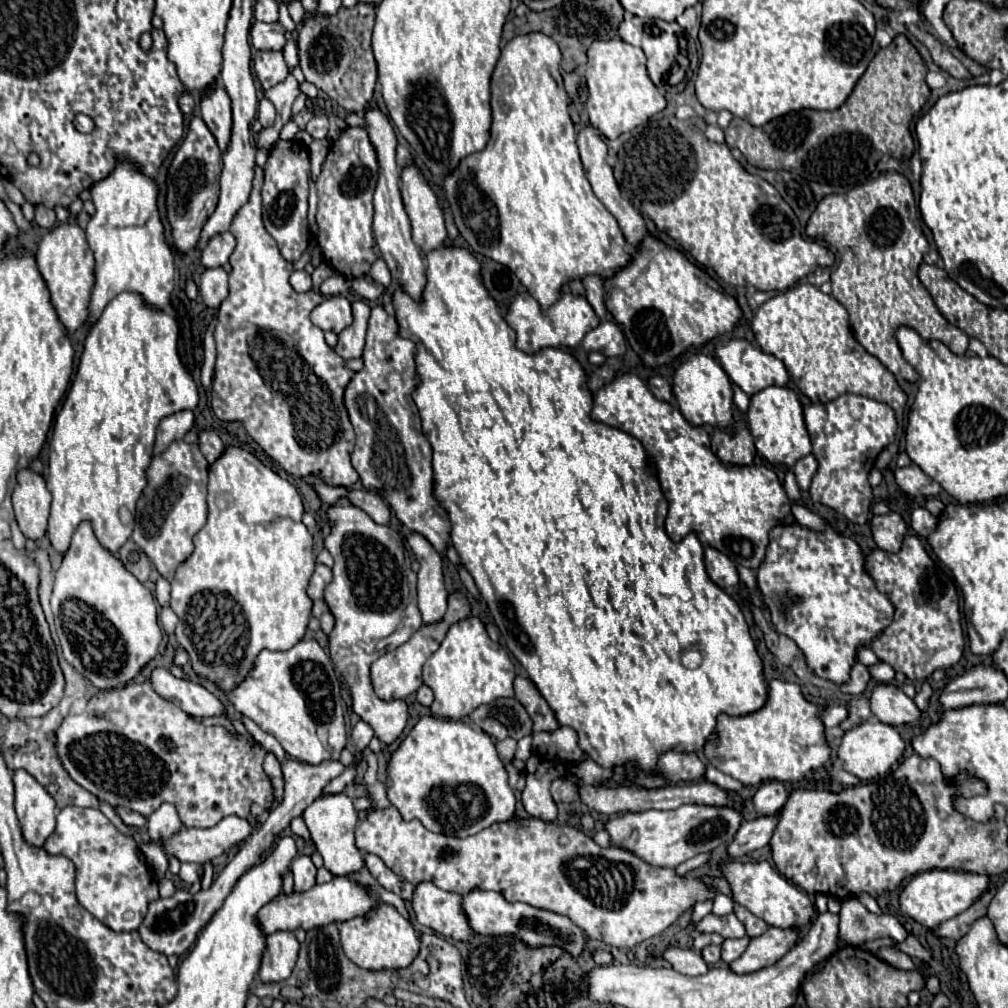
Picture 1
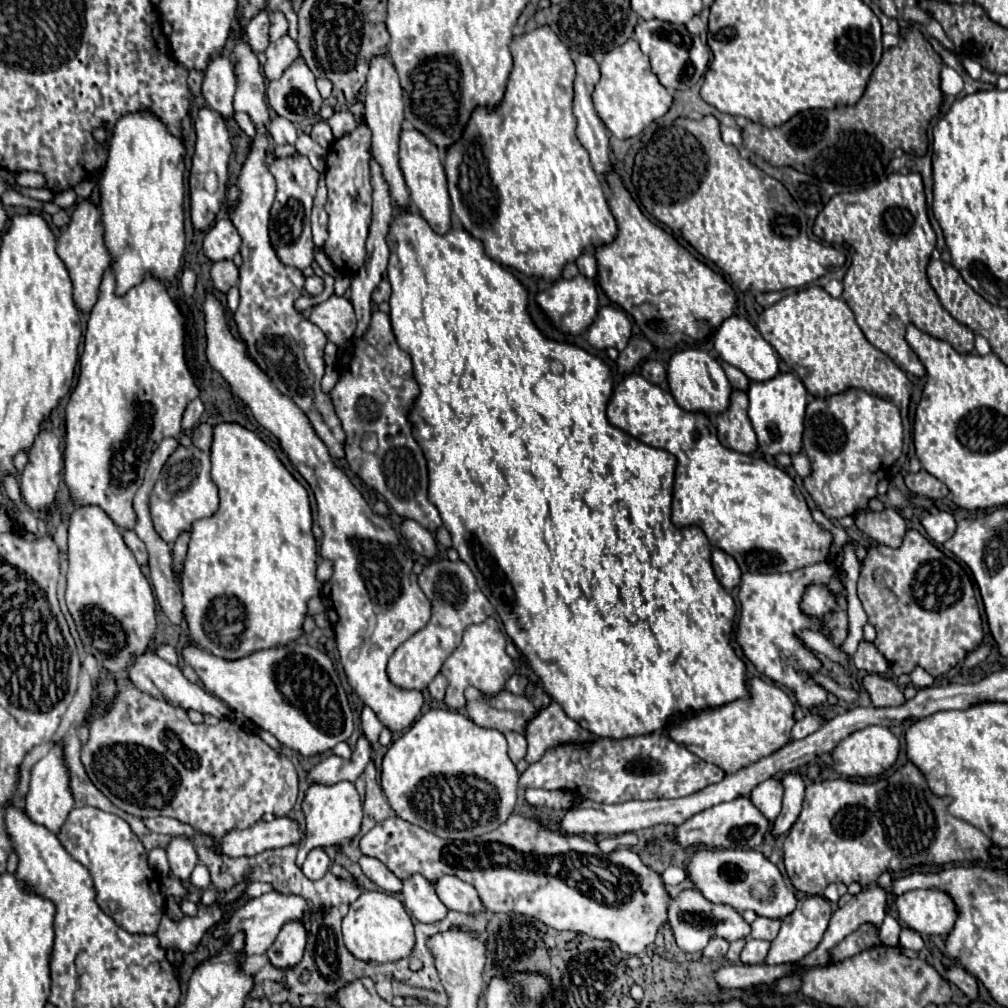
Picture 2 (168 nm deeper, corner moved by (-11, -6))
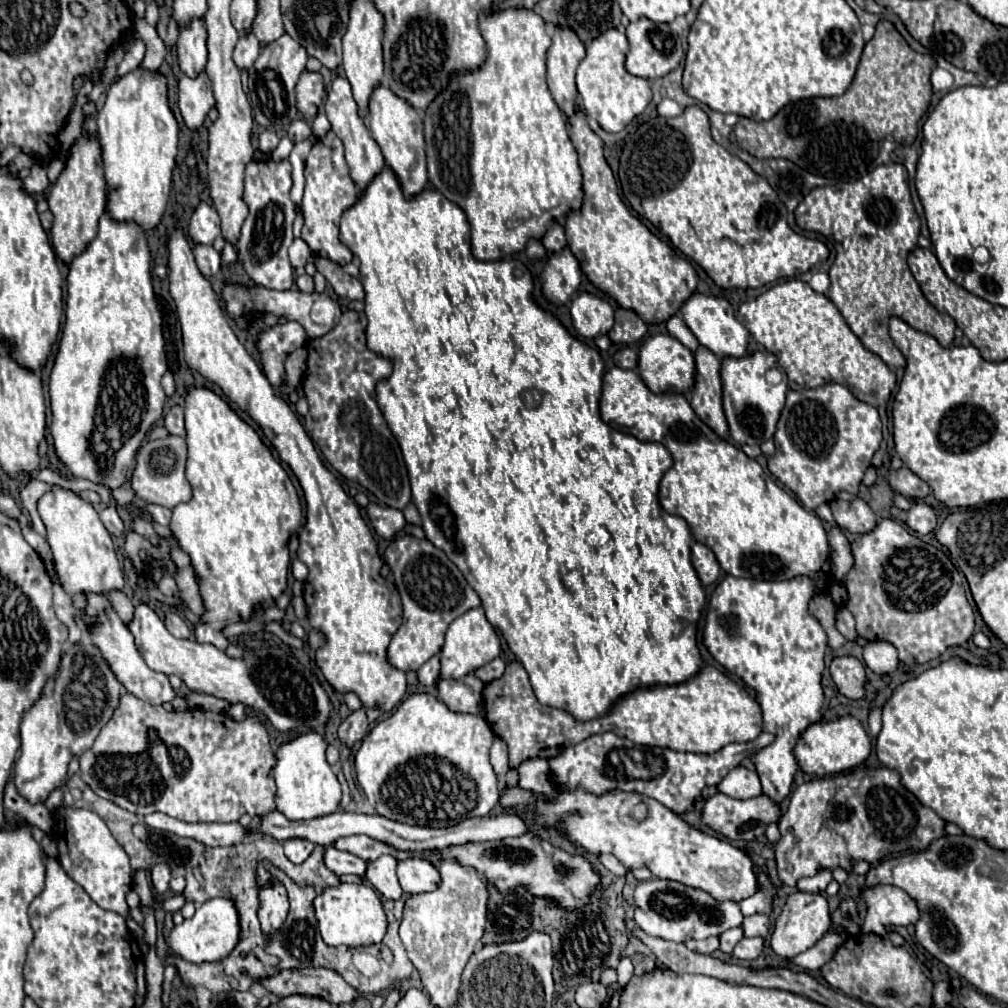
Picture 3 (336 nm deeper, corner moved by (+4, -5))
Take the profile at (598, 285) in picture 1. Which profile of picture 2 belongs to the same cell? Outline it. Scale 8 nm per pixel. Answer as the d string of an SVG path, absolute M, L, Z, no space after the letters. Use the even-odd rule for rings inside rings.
M588 248L578 260L576 260L576 266L578 266L578 270L580 270L580 274L582 276L586 276L586 278L592 278L594 282L596 282L596 278L598 278L598 266L596 266L596 258L594 258L594 252Z

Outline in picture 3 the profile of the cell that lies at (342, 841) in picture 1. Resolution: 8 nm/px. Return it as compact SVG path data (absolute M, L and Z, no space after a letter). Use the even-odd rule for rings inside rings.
M317 731L299 733L295 739L279 745L275 753L277 763L269 773L273 775L277 785L275 807L287 819L313 819L335 813L339 809L341 785L325 759L325 751L327 751L327 741Z

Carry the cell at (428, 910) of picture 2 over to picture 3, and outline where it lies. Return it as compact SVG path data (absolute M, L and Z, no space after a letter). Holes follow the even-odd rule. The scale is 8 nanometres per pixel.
M381 855L375 861L367 861L367 871L365 871L367 881L387 899L399 899L403 895L395 875L395 865L397 859L393 855Z

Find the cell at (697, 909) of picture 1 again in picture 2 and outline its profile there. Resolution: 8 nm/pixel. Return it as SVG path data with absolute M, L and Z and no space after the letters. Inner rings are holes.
M706 848L698 850L692 856L686 874L698 886L698 890L702 892L702 896L706 900L710 900L714 904L728 904L728 906L736 908L738 912L754 910L758 916L782 920L784 916L790 916L796 910L796 904L798 904L794 892L786 886L786 880L780 874L780 870L756 850L732 850L732 848L730 850L706 850Z

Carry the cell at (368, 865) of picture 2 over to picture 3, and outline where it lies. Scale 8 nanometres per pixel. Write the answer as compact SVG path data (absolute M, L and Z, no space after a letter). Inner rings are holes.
M325 847L323 853L323 863L329 871L333 871L337 877L345 873L355 873L355 875L365 875L365 861L359 859L357 855L351 855L347 851L337 851L335 847Z

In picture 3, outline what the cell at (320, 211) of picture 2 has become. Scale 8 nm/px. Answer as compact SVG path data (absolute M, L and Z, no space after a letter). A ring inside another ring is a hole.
M295 239L293 245L289 247L289 261L295 269L303 269L307 261L311 261L313 251L309 249L309 245L303 239Z

